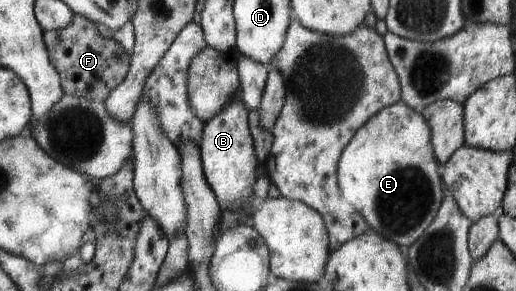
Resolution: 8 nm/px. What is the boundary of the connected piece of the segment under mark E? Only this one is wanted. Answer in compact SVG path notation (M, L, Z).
M402 100L384 107L362 125L341 152L337 166L337 183L344 198L367 221L374 233L393 241L395 245L411 245L435 217L445 195L440 176L441 165L435 159L431 145L431 129L421 113L407 107Z

